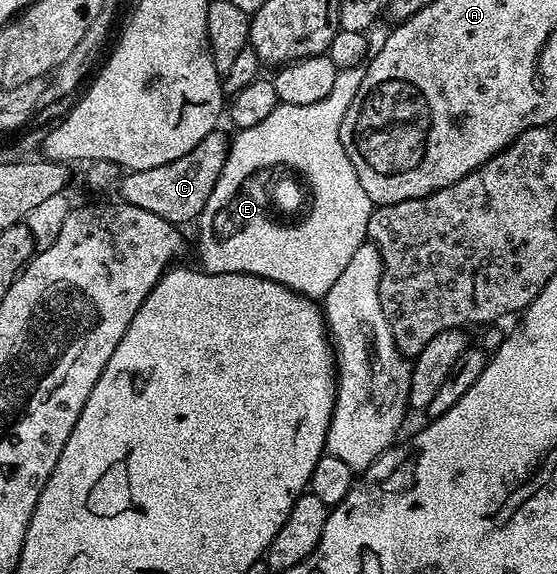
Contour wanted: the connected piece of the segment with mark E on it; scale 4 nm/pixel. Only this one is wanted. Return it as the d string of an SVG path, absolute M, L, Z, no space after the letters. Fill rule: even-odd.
M361 65L352 68L344 68L338 71L336 80L332 80L332 88L320 100L312 104L280 104L260 124L252 124L250 128L238 130L230 138L230 151L224 160L224 166L220 172L220 178L216 180L216 186L212 188L212 194L208 196L208 202L204 204L201 214L196 219L198 226L198 258L201 269L207 274L251 274L272 280L276 284L284 284L289 290L294 290L297 294L302 294L306 298L321 300L326 297L328 288L332 288L334 281L340 277L340 272L344 272L344 267L348 260L352 260L356 248L360 248L362 243L367 241L368 220L374 211L374 203L370 201L368 192L360 185L360 180L356 177L356 170L352 168L352 160L342 147L340 140L340 124L344 124L344 116L356 100L356 92L360 88L360 80L364 80L365 69Z

